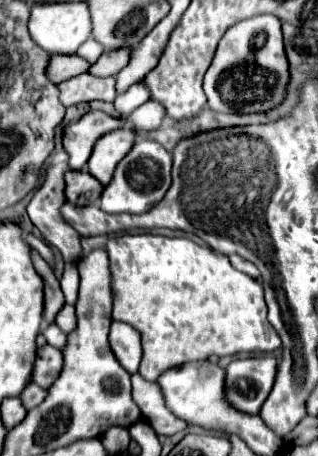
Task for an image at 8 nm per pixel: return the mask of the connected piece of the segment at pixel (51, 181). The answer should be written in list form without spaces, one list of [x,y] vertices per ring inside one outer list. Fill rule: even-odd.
[[[66,154],[60,156],[60,158],[48,158],[48,168],[46,168],[44,184],[34,194],[32,202],[28,204],[28,216],[30,216],[32,224],[42,232],[42,236],[48,240],[48,244],[56,246],[62,252],[62,256],[64,256],[66,262],[76,262],[78,256],[80,256],[80,252],[82,252],[82,248],[80,248],[80,236],[60,216],[60,206],[66,202],[66,198],[64,198],[64,172],[66,172],[66,168],[68,168]]]

